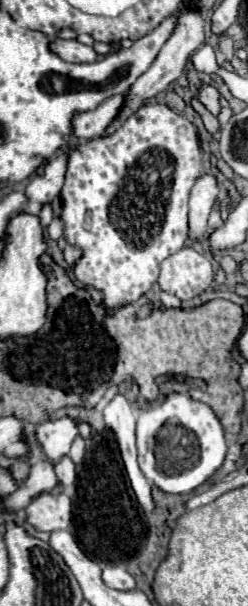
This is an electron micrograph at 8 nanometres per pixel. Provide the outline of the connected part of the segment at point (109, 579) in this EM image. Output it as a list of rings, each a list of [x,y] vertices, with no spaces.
[[[107,566],[107,568],[103,568],[101,578],[103,578],[103,582],[109,588],[115,588],[115,590],[133,590],[135,588],[133,576],[127,570],[119,568],[119,566]]]

